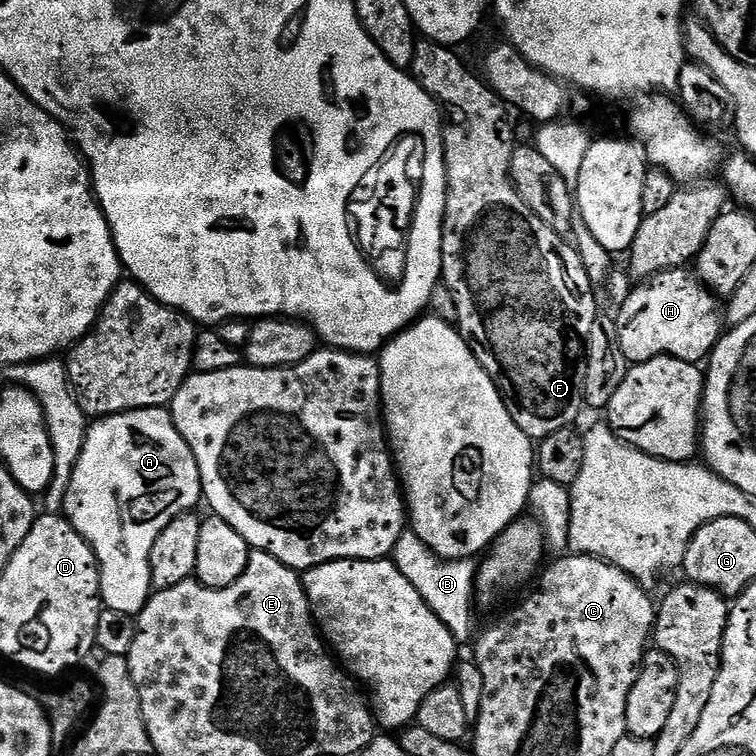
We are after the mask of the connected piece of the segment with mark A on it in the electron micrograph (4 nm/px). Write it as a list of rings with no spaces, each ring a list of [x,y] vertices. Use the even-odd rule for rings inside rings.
[[[167,407],[162,408],[143,408],[142,410],[134,410],[133,412],[123,412],[117,416],[105,416],[103,418],[97,419],[95,423],[91,425],[88,429],[88,436],[84,440],[84,445],[82,446],[82,454],[78,458],[78,462],[74,466],[74,474],[70,478],[70,486],[66,490],[66,502],[64,503],[63,515],[67,517],[70,521],[72,528],[76,531],[82,539],[85,540],[87,544],[92,548],[93,552],[96,553],[96,563],[100,565],[100,599],[102,601],[104,608],[109,608],[110,610],[122,610],[126,614],[131,616],[136,616],[144,607],[148,604],[148,597],[152,595],[154,589],[152,586],[152,551],[154,546],[158,542],[158,538],[162,534],[162,530],[166,530],[166,526],[170,522],[174,522],[174,518],[178,518],[184,512],[193,511],[197,506],[196,503],[201,503],[202,500],[202,489],[200,487],[200,467],[198,462],[194,458],[194,454],[190,450],[190,446],[186,442],[186,438],[182,438],[182,434],[173,426],[172,424],[172,414]]]

